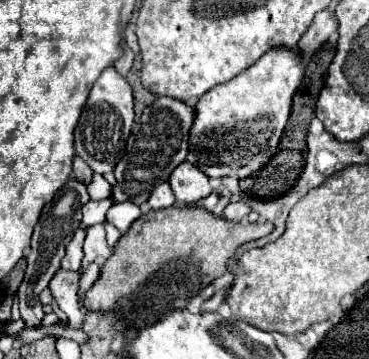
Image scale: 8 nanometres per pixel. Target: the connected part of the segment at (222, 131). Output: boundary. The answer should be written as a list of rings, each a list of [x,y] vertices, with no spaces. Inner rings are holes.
[[[273,47],[273,51],[267,51],[253,67],[237,75],[225,85],[209,89],[195,105],[195,121],[189,131],[189,155],[187,161],[191,161],[195,167],[199,167],[207,177],[227,177],[247,165],[255,155],[261,155],[269,159],[269,153],[275,155],[279,139],[283,135],[285,123],[289,119],[291,111],[291,99],[301,85],[305,77],[305,59],[301,51],[289,49],[289,47]]]

